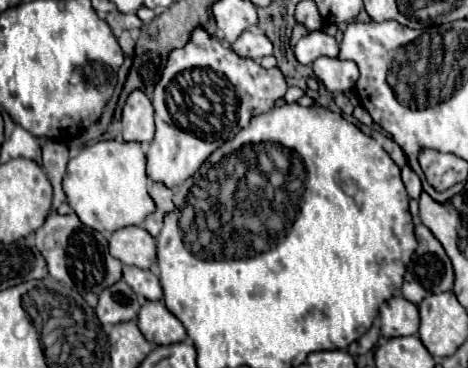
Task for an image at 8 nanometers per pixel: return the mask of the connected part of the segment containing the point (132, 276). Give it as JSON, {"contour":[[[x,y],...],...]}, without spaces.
{"contour":[[[123,265],[123,281],[141,297],[151,299],[151,301],[159,301],[163,297],[161,285],[159,285],[159,277],[153,275],[151,271],[139,269],[139,267],[129,267]]]}

